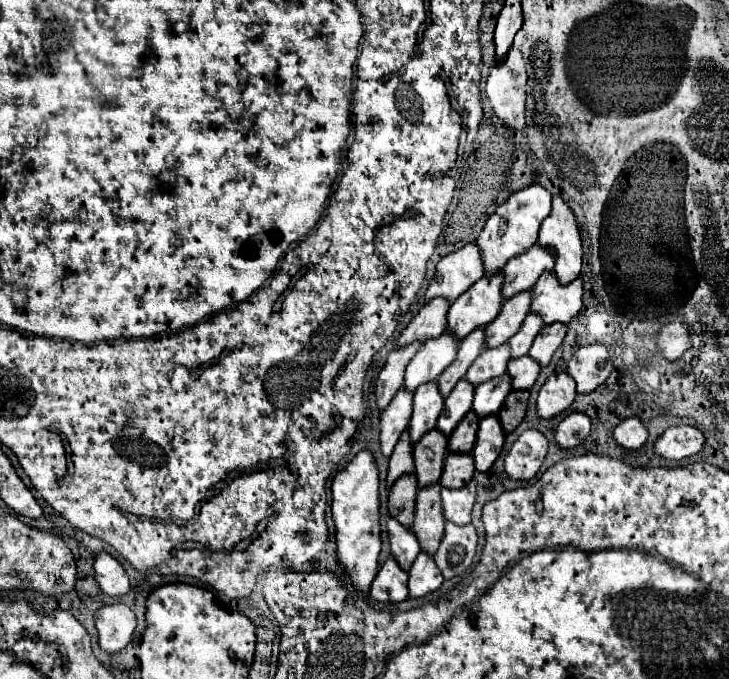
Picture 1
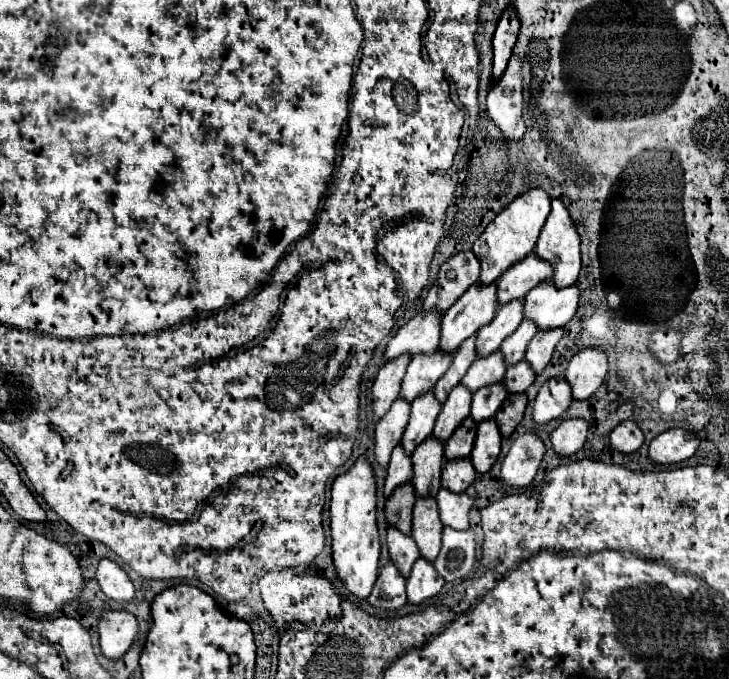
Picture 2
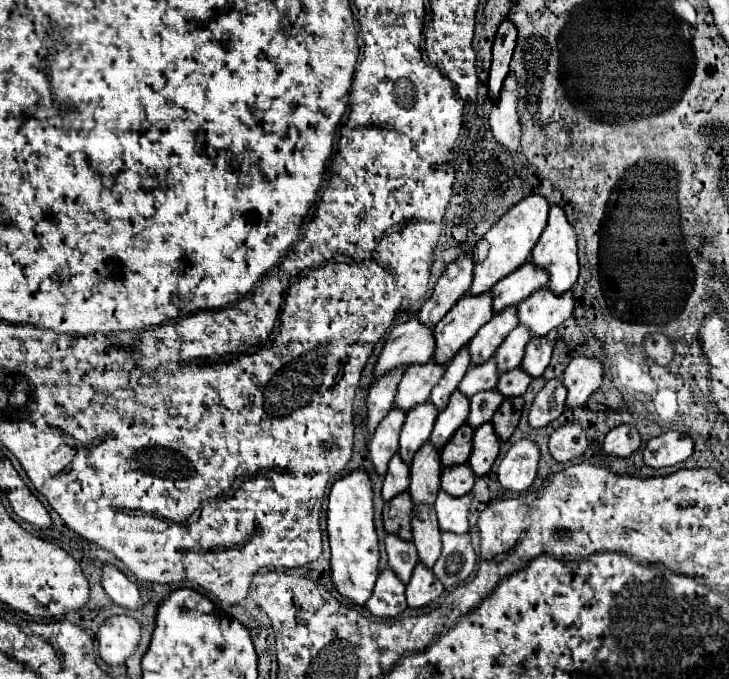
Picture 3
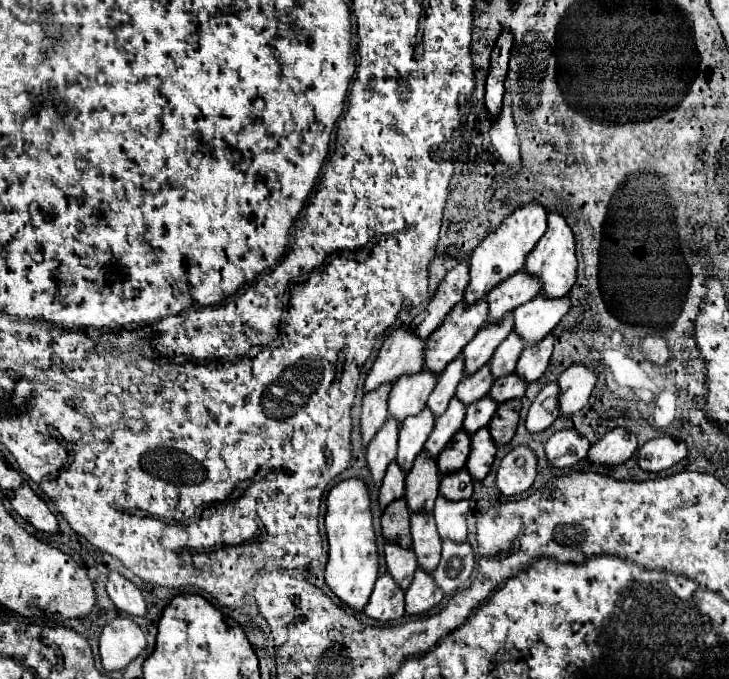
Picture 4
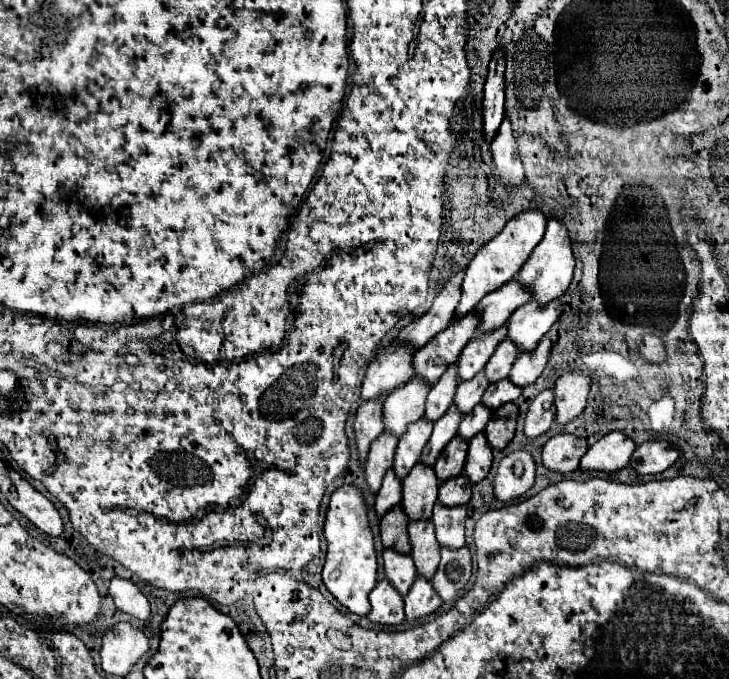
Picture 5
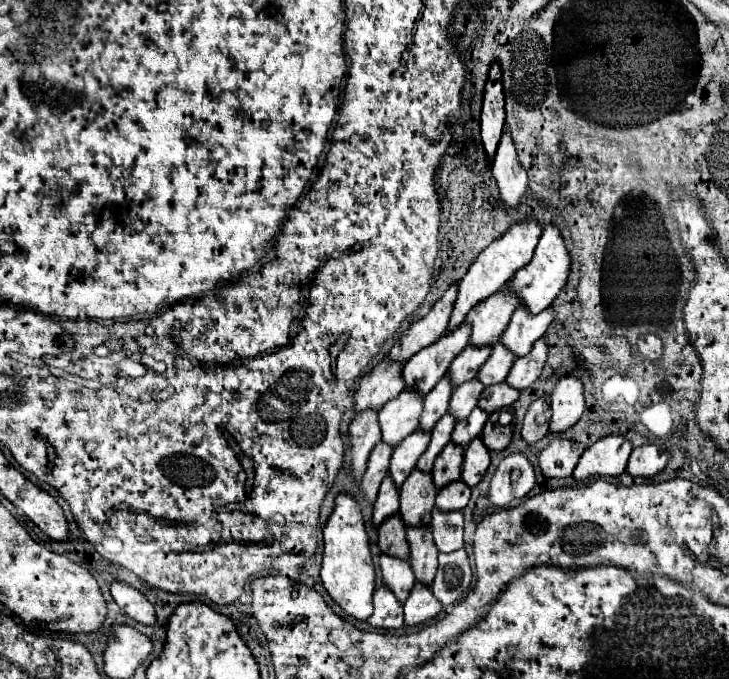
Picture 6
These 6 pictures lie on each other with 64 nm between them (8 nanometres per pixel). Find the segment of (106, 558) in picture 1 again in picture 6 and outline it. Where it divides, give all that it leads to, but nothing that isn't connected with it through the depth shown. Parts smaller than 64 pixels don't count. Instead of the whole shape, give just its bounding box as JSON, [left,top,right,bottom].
[110,582,156,626]

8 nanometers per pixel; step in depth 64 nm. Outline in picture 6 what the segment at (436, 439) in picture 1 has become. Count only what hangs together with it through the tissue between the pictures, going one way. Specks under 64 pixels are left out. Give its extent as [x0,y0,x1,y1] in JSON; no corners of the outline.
[400,470,436,528]

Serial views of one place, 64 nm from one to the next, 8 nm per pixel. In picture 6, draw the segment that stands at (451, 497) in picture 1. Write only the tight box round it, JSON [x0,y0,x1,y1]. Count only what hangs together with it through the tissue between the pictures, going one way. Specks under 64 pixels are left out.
[432,510,464,552]

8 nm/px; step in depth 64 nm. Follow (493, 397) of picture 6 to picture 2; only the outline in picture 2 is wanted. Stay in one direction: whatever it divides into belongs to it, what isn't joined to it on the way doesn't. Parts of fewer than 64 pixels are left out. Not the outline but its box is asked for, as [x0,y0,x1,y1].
[502,362,536,394]

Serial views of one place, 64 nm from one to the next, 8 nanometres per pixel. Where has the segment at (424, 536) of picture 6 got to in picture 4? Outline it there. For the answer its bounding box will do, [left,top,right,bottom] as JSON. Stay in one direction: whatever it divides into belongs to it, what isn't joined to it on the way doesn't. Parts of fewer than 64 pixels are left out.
[410,514,440,574]

